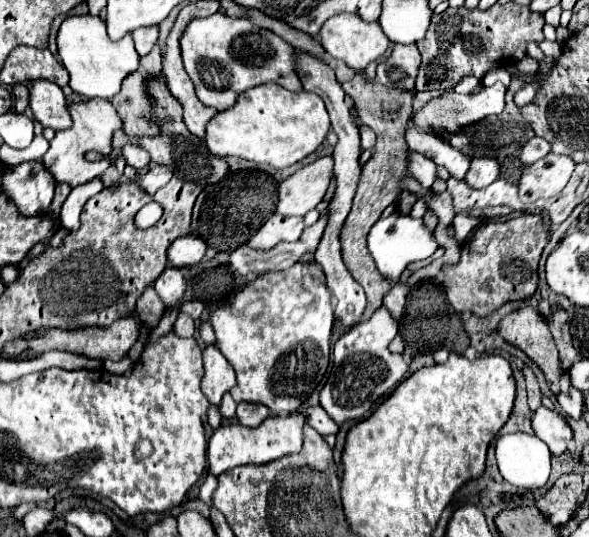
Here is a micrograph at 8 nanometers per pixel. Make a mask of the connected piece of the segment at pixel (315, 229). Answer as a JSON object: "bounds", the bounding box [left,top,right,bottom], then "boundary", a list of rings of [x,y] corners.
{"bounds":[231,215,327,277],"boundary":[[[321,215],[315,225],[303,229],[301,237],[295,243],[279,243],[269,251],[241,245],[231,253],[231,267],[241,277],[261,275],[267,271],[283,271],[291,267],[295,261],[299,261],[307,251],[315,251],[315,245],[319,243],[325,225],[327,225],[327,217]]]}

